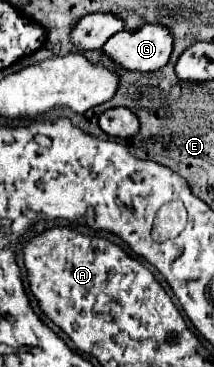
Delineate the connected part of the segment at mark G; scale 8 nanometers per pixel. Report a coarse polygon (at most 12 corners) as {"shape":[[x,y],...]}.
{"shape":[[161,25],[119,31],[103,45],[117,65],[165,67],[173,35]]}

